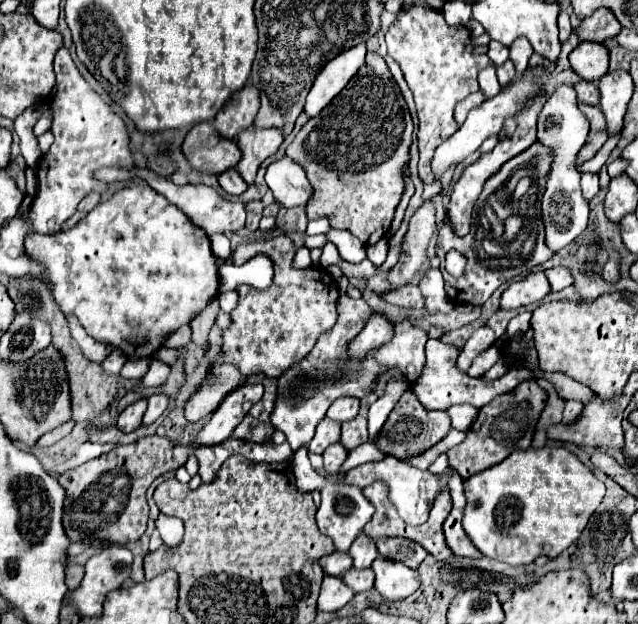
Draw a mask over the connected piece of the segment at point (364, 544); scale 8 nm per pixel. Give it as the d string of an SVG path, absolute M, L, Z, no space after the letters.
M361 533L353 541L353 545L349 549L349 555L353 557L353 567L355 569L367 569L367 567L371 567L371 563L379 557L377 547L375 547L375 539L371 539L365 533Z

